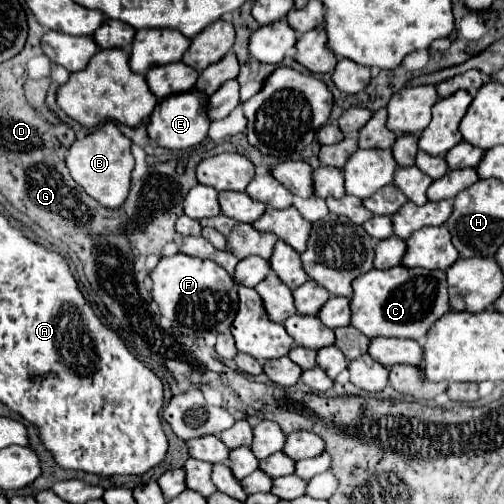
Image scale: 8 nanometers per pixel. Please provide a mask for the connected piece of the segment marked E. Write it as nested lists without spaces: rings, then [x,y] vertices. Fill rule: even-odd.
[[[195,91],[165,97],[163,101],[157,103],[155,111],[151,113],[147,123],[147,133],[159,147],[165,149],[187,149],[199,145],[207,137],[207,129],[209,129],[205,107],[207,107],[207,99]]]

